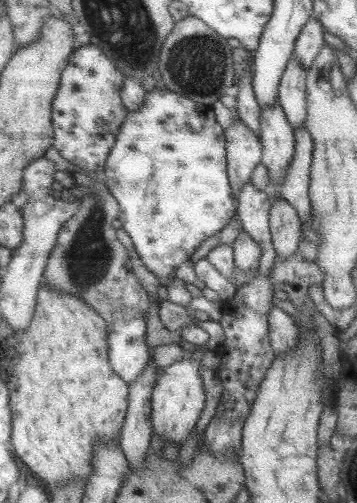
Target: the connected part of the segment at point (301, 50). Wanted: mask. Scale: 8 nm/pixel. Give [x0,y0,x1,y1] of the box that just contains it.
[293,16,325,71]

